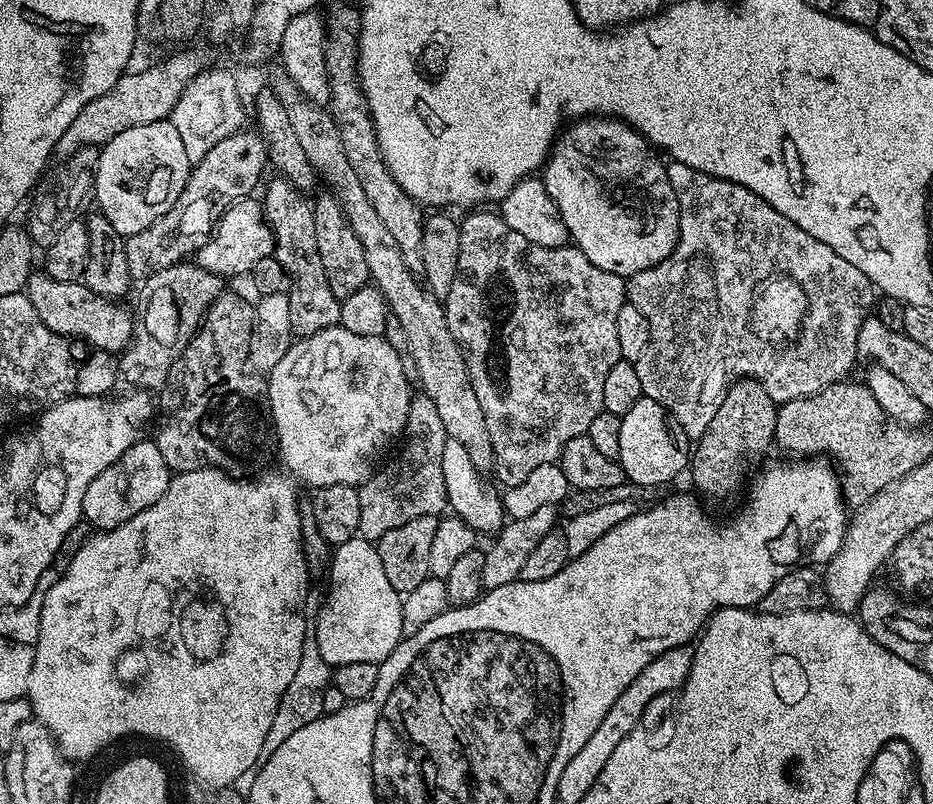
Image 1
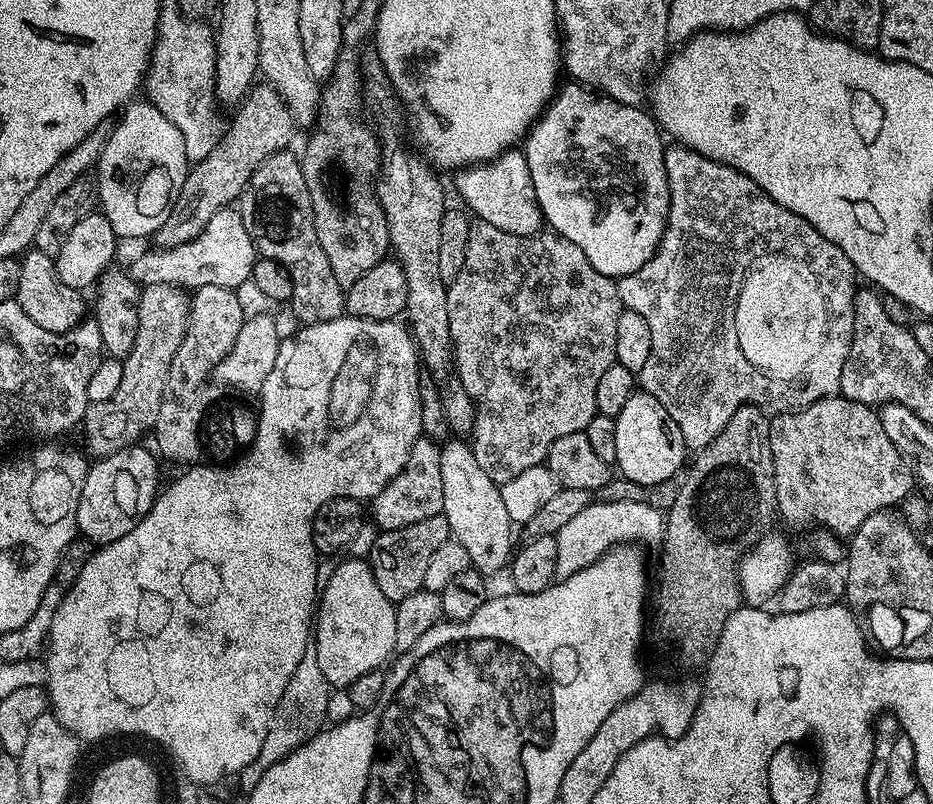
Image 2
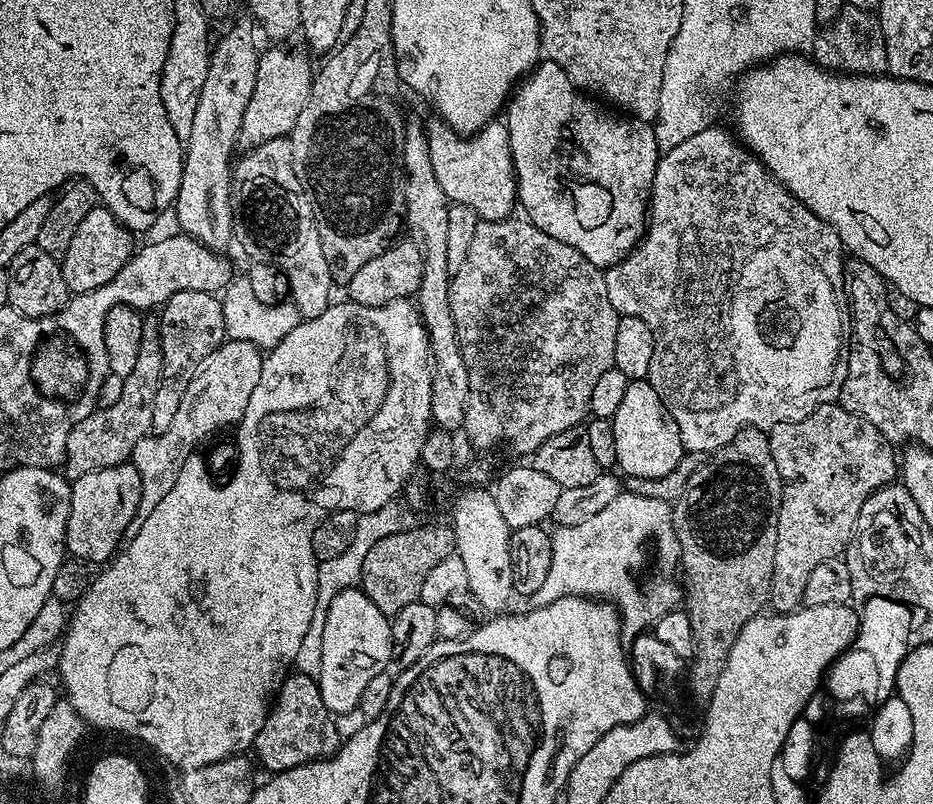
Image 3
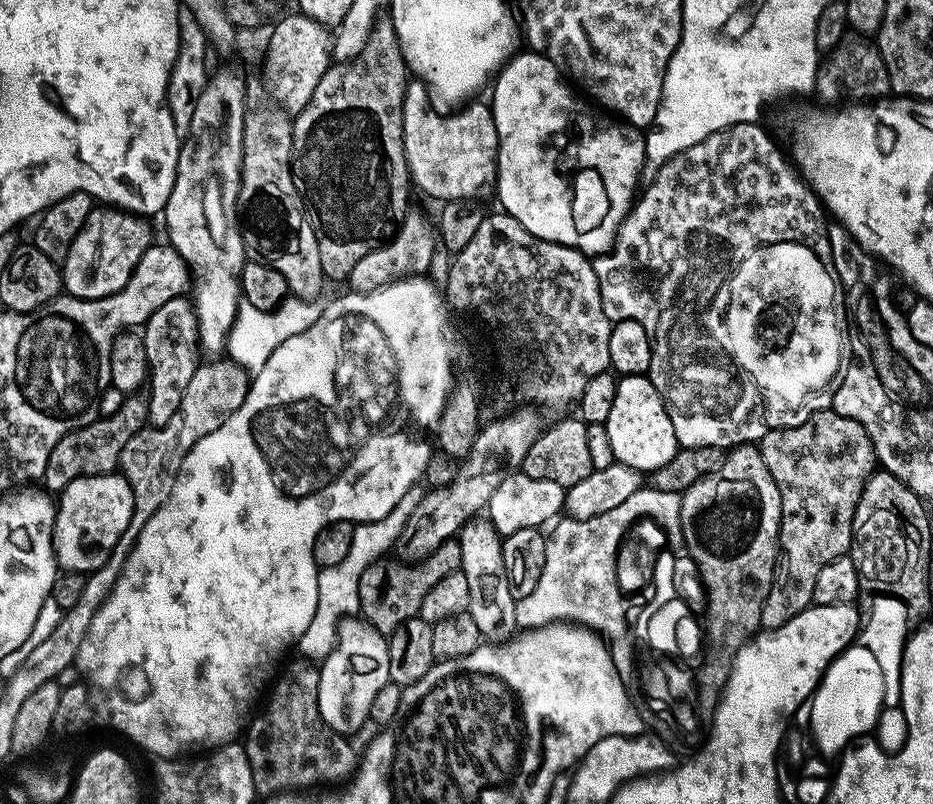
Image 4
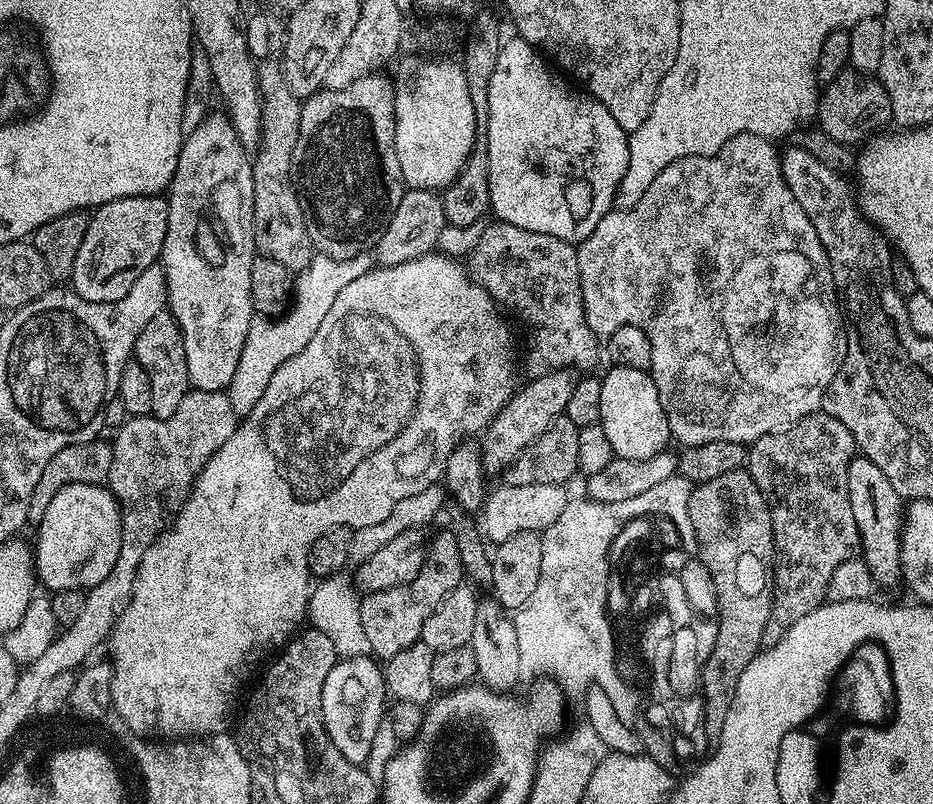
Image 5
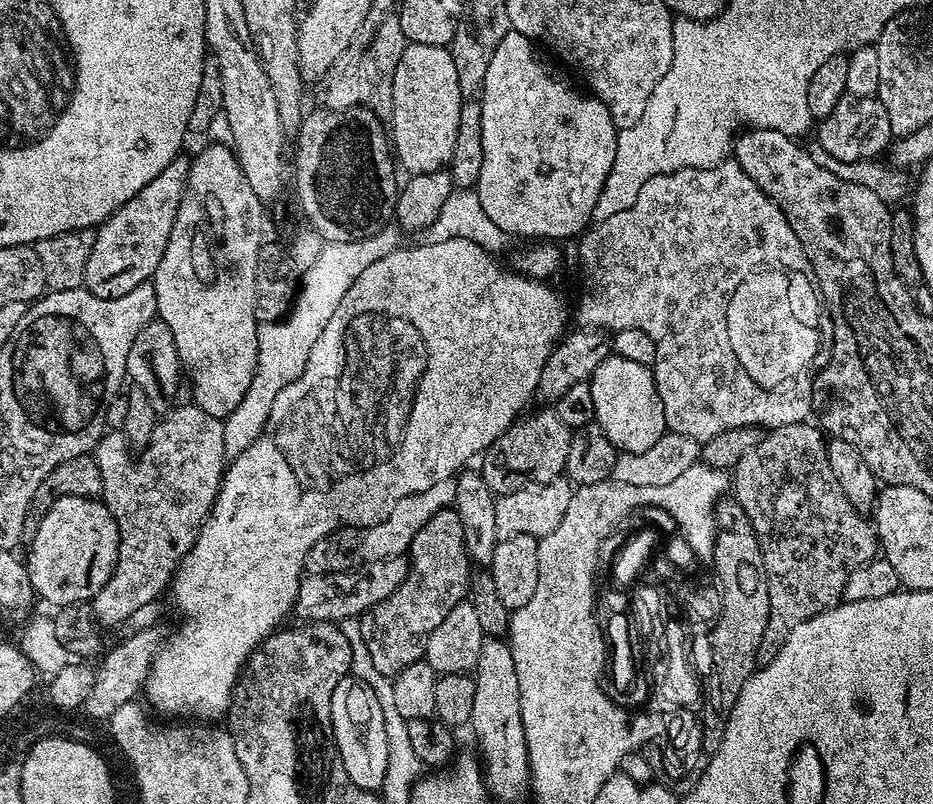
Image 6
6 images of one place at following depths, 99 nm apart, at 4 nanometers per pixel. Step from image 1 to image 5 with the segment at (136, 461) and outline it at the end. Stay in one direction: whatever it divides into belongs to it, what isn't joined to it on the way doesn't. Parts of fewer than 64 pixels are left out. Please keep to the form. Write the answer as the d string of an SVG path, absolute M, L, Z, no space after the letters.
M71 484L62 486L58 494L54 494L50 506L46 506L46 514L42 514L34 543L34 571L39 583L49 588L49 593L79 592L98 586L114 570L114 562L118 562L118 550L122 542L122 518L120 503L104 484Z

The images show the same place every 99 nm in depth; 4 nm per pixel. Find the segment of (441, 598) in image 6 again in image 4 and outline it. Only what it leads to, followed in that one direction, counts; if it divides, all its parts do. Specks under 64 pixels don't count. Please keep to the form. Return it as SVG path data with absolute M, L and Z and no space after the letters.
M453 538L442 542L425 560L371 564L362 574L362 582L358 586L359 611L368 623L376 627L377 632L390 634L398 630L398 626L402 626L411 616L419 613L422 598L426 598L426 594L430 594L430 590L434 590L434 586L438 586L438 582L442 582L446 574L460 571L461 558L459 539Z

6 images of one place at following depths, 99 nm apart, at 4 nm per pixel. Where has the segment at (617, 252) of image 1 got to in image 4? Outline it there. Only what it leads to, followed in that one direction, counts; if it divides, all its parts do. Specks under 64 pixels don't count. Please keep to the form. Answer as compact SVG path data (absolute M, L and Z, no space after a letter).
M517 51L496 73L492 86L492 121L500 139L494 181L494 189L500 195L499 207L522 222L534 238L577 248L589 258L607 252L616 243L616 231L638 196L636 183L642 180L645 166L641 129L608 114L599 116L587 99L579 100L572 93L573 85L564 73L541 52Z

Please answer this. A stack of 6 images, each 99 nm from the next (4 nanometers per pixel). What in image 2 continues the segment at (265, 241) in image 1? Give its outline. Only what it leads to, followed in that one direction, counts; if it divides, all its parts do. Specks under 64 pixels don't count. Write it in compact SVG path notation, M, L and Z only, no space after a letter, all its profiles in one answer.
M232 206L219 208L214 214L214 218L210 218L210 222L206 222L206 226L202 230L202 234L198 234L198 238L182 242L173 248L160 248L155 251L142 253L132 264L130 275L141 286L149 284L173 284L174 287L185 290L195 290L202 286L222 286L223 288L234 290L238 286L242 286L242 282L251 280L252 267L258 258L254 242L246 234L246 228L242 226L242 218L239 211Z

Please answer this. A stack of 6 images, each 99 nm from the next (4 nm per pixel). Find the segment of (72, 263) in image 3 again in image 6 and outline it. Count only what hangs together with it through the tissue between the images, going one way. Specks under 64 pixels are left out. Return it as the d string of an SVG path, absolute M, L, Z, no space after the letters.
M187 155L175 156L154 182L146 182L130 202L112 212L110 218L96 228L94 250L90 250L84 275L84 287L90 294L98 298L122 298L122 294L130 294L134 286L151 281L158 262L162 262L162 254L166 254L166 242L170 242L170 230L174 230L174 218L178 218L178 206L184 197L191 165Z

